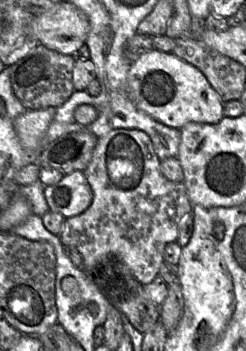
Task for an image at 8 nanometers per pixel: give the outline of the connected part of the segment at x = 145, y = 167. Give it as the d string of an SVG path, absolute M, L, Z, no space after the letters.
M112 129L99 137L92 158L83 172L92 189L93 200L91 205L83 213L65 219L62 232L59 235L61 243L64 246L72 246L78 250L83 258L82 269L87 277L97 284L105 295L112 285L121 285L125 280L136 279L142 285L151 283L159 275L160 267L164 263L166 245L177 241L179 226L182 220L188 213L193 213L194 205L188 197L184 183L172 182L164 177L160 169L160 160L154 152L150 138L145 132L138 129Z

